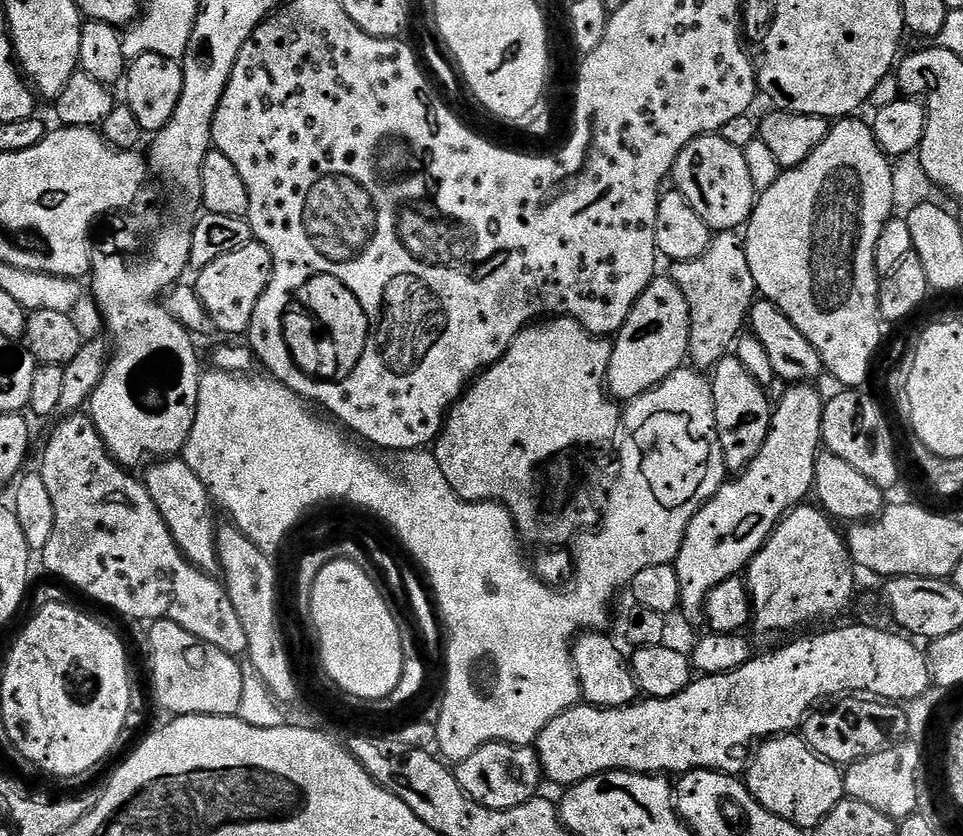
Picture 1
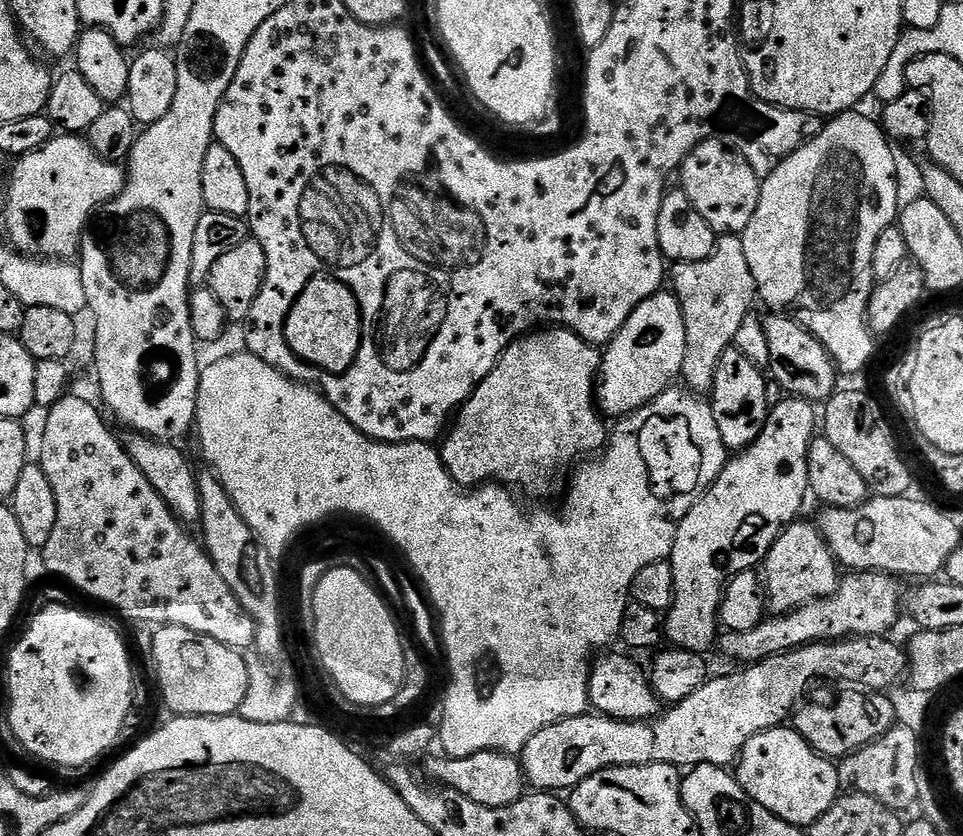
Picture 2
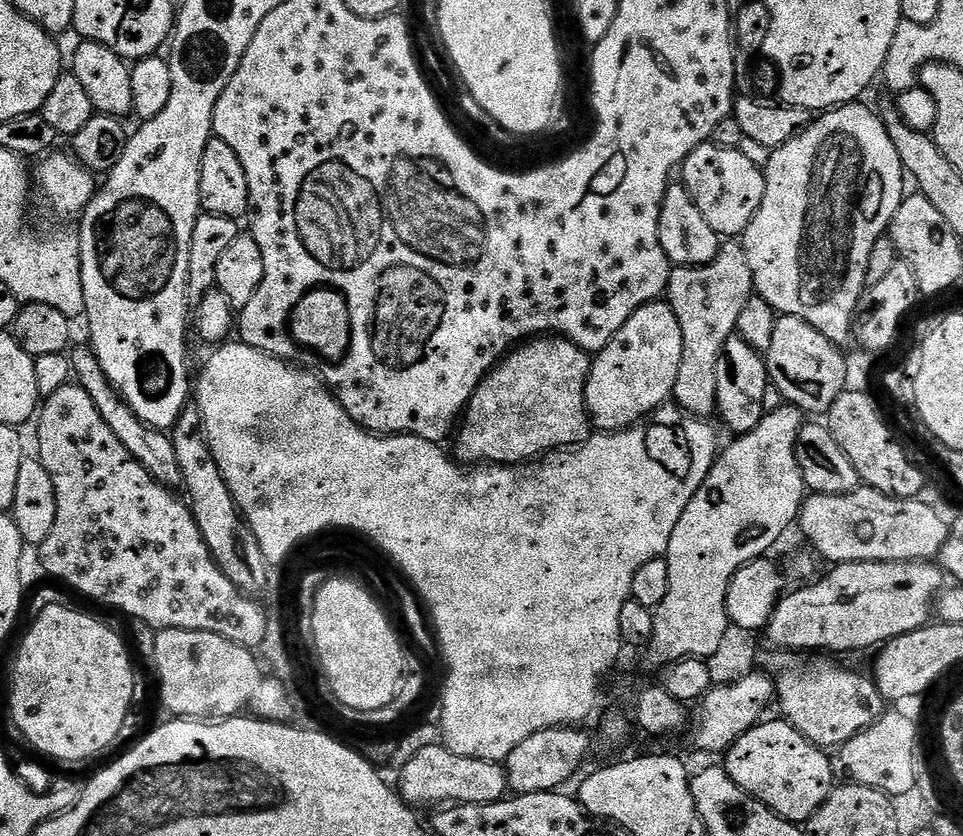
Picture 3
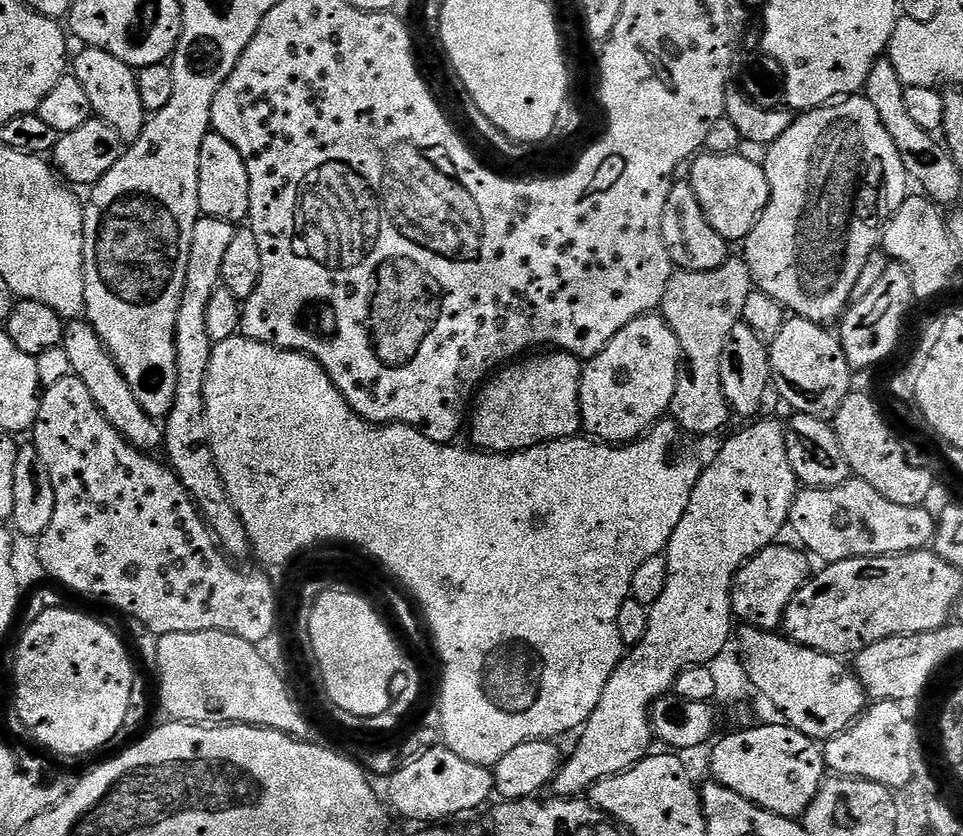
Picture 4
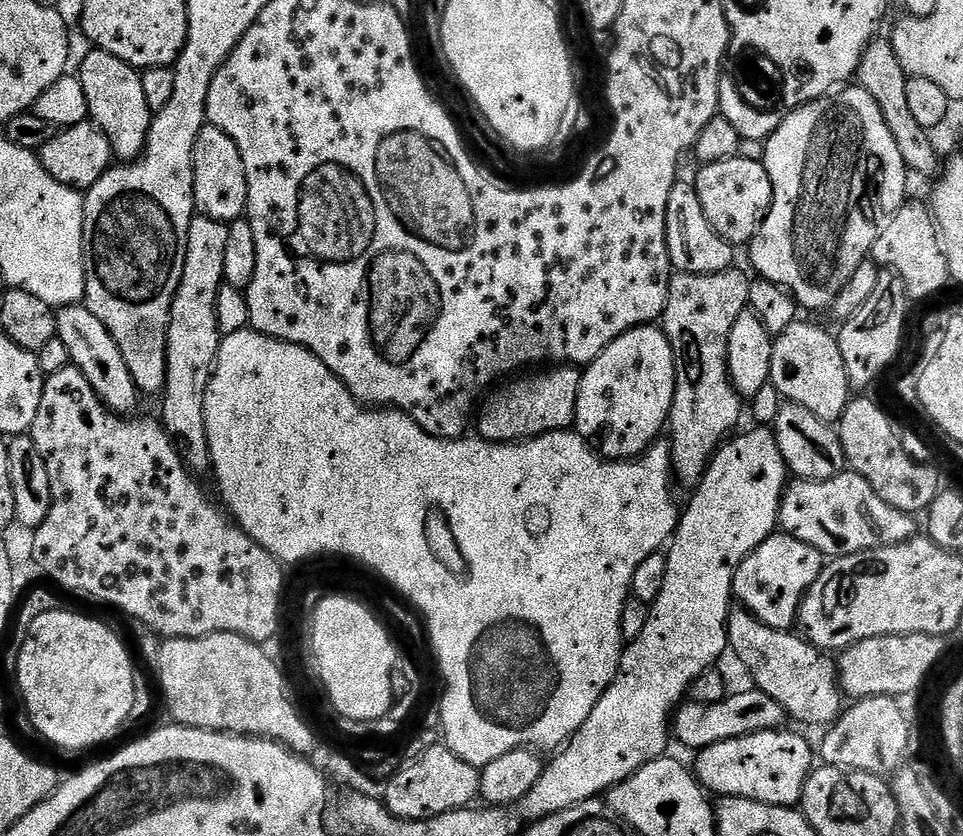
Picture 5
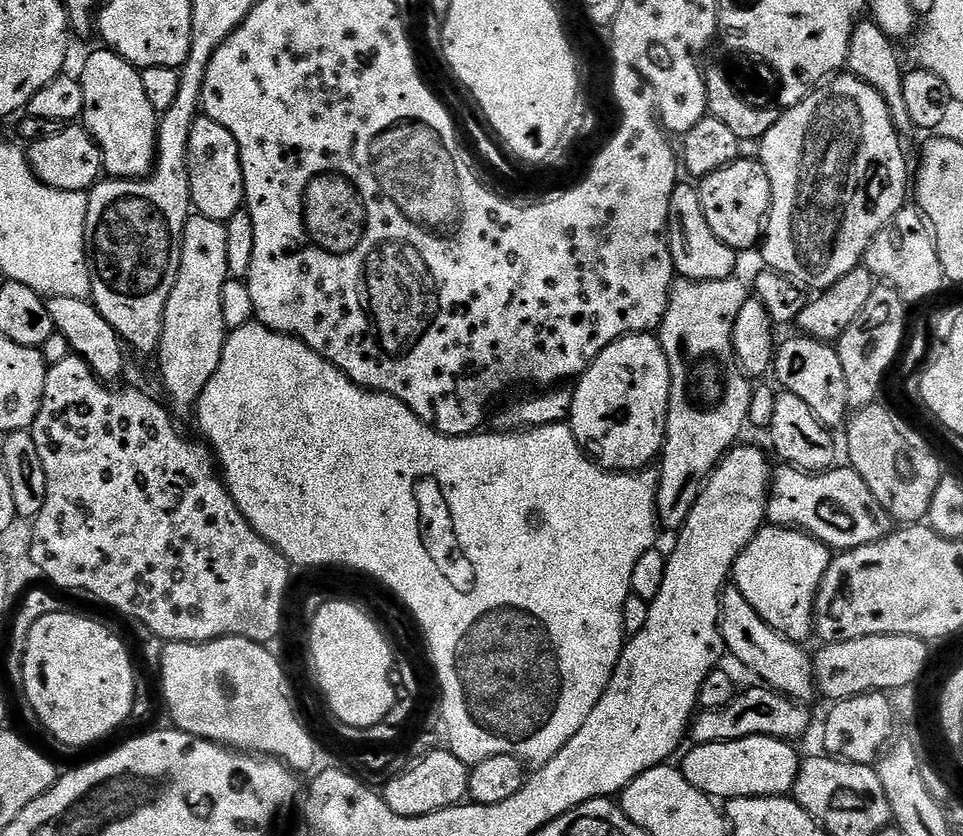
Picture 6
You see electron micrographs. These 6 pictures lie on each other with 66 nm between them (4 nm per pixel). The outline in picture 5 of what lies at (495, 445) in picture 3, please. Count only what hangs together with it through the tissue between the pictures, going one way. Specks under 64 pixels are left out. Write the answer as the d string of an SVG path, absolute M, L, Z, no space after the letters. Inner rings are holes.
M552 366L537 372L540 372L537 376L528 376L525 380L513 379L508 382L513 384L506 385L501 392L493 391L483 401L478 412L479 439L511 444L531 440L533 436L547 432L563 432L575 425L581 369L576 366Z

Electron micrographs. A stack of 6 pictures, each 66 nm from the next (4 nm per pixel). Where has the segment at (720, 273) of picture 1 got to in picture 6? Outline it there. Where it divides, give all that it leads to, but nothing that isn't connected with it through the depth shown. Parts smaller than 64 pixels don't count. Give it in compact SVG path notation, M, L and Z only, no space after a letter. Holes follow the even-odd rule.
M680 278L673 283L668 309L658 329L670 366L668 425L656 485L656 515L661 529L679 530L686 522L704 483L741 439L740 431L748 424L754 384L740 369L732 335L738 310L749 298L749 285L747 288L740 278L718 282Z

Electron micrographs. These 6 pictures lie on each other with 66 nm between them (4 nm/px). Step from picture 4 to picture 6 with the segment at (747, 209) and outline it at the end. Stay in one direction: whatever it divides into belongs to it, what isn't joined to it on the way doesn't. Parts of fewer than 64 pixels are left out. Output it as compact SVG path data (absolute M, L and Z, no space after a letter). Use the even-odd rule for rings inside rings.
M738 159L730 166L722 166L722 170L714 170L714 174L703 177L699 181L702 211L706 214L706 222L710 222L710 230L726 242L726 246L744 254L747 248L761 243L766 231L768 212L772 208L772 187L766 170L759 159Z

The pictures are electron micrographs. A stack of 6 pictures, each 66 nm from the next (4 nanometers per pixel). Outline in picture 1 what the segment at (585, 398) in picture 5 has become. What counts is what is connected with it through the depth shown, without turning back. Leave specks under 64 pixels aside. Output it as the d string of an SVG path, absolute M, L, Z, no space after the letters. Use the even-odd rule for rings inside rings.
M660 274L646 286L642 298L630 310L630 318L615 333L612 340L610 366L606 387L617 401L637 400L651 388L656 388L670 374L685 367L689 359L690 310L682 290L671 275Z

